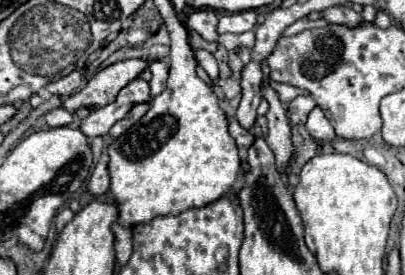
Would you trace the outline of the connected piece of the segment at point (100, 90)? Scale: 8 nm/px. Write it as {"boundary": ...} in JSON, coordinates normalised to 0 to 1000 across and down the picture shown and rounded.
{"boundary":[[[304,218],[304,225],[289,225],[289,233],[274,233],[254,255],[244,255],[220,298],[215,313],[190,335],[190,342],[175,342],[165,364],[160,364],[160,400],[165,407],[185,407],[195,393],[249,393],[249,385],[264,385],[274,378],[294,327],[304,313],[314,313],[319,298],[328,298],[333,284],[343,284],[343,269],[373,233],[373,218]]]}

